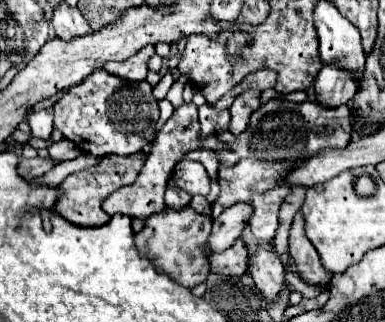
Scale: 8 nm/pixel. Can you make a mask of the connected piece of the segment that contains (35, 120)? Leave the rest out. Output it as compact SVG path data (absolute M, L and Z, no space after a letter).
M45 108L41 112L31 112L27 122L29 122L35 138L49 140L51 132L53 132L53 108Z

